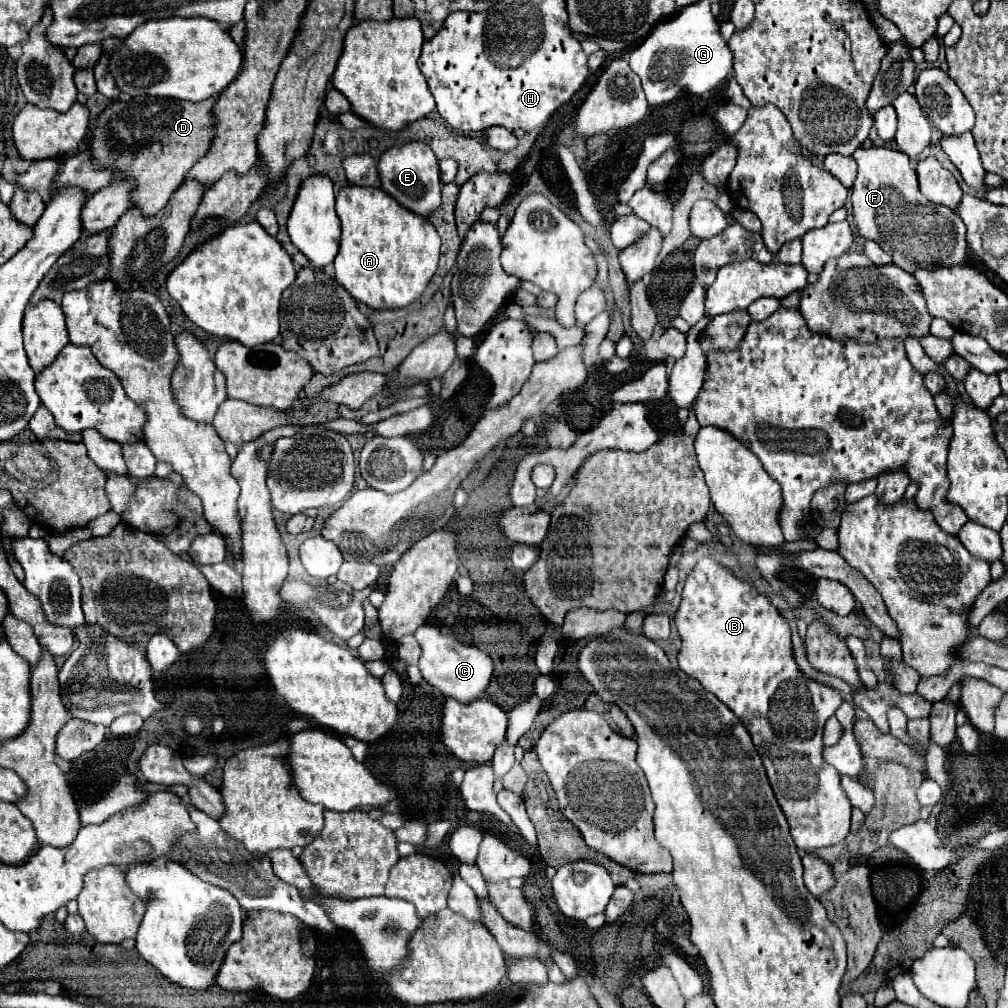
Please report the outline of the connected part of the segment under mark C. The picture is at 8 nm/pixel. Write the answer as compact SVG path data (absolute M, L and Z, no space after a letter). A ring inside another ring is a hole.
M424 623L414 631L414 637L422 649L418 661L420 673L432 687L438 687L444 697L454 697L456 701L474 701L482 697L494 671L492 659L484 651L458 641L452 633L443 633L436 623Z

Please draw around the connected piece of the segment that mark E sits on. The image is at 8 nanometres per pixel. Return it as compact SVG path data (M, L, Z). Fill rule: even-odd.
M406 143L402 147L388 149L378 161L378 173L382 179L382 189L390 193L390 197L394 197L408 211L428 219L434 211L440 209L442 205L440 169L438 169L438 159L434 157L428 145Z

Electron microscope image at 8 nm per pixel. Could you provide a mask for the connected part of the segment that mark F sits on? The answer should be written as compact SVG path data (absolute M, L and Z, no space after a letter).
M860 147L852 157L858 163L858 175L852 183L850 201L852 217L862 239L878 243L884 251L888 247L894 263L908 273L914 273L918 267L964 265L968 243L960 215L922 197L916 169L906 153L890 147Z

